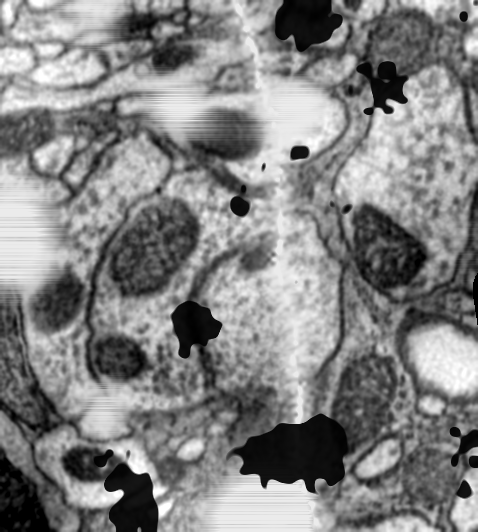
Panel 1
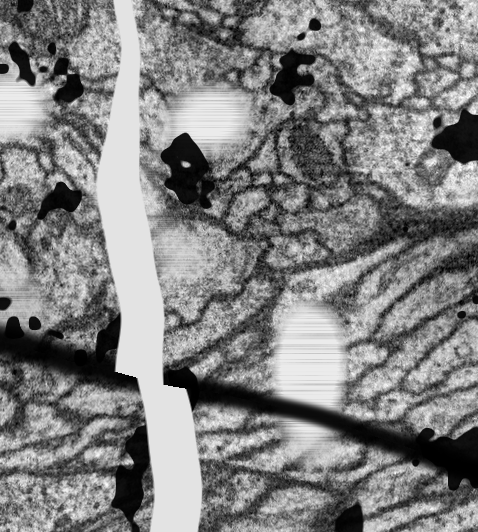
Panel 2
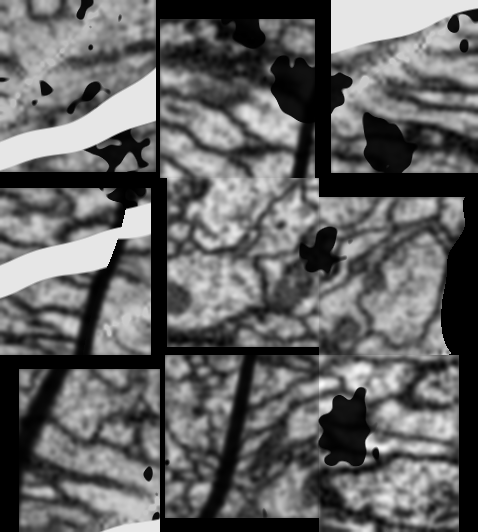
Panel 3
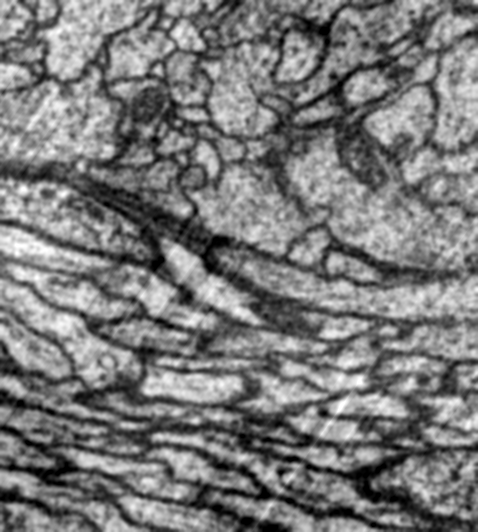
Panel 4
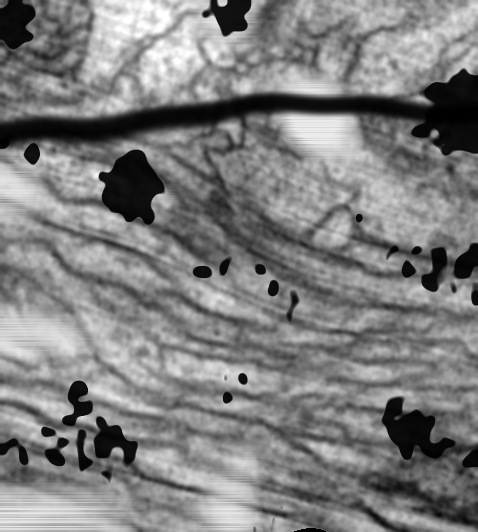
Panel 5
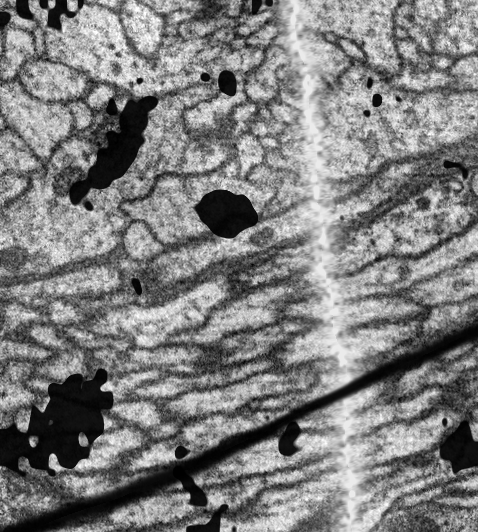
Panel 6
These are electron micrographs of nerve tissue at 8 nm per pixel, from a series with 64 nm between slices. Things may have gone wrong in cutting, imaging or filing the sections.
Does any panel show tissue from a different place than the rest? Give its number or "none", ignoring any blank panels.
1

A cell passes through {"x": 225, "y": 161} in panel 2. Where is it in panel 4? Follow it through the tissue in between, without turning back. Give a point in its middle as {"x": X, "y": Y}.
{"x": 189, "y": 86}

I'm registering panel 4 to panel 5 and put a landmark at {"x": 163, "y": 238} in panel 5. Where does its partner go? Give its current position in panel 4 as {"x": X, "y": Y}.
{"x": 144, "y": 276}

